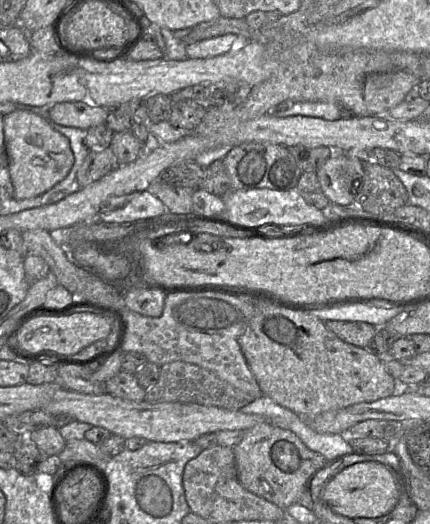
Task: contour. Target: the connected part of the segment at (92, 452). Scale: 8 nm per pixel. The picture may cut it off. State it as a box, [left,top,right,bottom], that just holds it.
[58,440,108,468]

